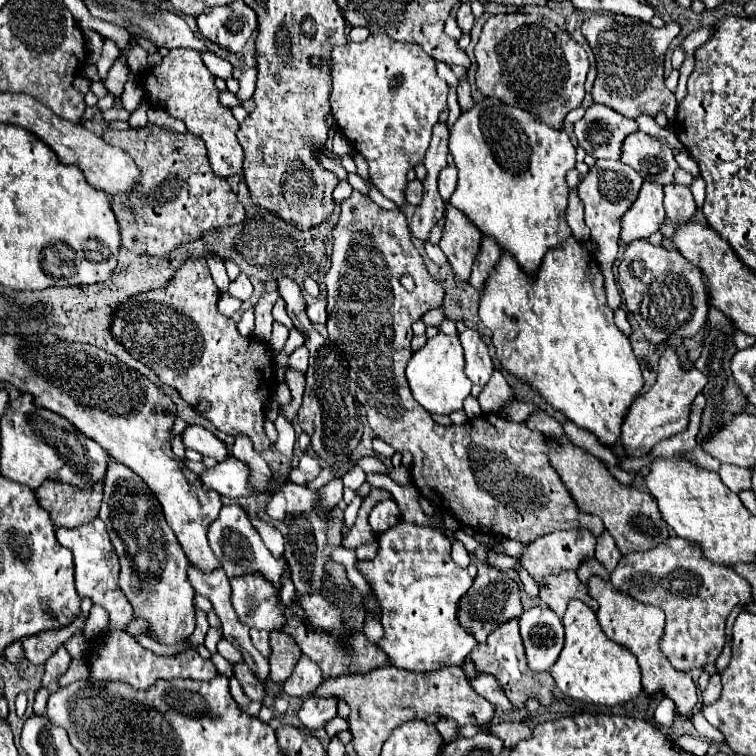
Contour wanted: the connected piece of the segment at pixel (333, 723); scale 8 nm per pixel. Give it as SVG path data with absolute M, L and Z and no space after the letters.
M334 718L334 720L330 720L326 726L326 734L328 734L328 738L334 738L338 732L342 732L342 730L348 730L348 724L342 720L342 718Z

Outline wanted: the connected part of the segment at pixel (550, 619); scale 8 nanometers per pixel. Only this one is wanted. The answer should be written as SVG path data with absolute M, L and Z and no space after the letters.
M542 606L524 610L520 616L520 636L528 666L534 672L548 672L564 646L564 628L556 612Z

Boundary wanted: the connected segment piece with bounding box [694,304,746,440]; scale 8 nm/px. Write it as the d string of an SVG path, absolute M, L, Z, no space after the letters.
M710 304L710 310L708 310L708 326L710 326L710 334L706 336L704 340L704 348L702 348L702 354L700 358L696 360L696 368L708 378L708 384L704 388L704 396L706 396L706 406L704 406L704 412L702 412L702 426L700 426L700 434L698 434L698 440L724 426L728 420L732 420L732 416L736 412L740 412L746 404L746 398L740 390L740 386L736 384L734 376L732 376L732 370L730 370L730 362L732 362L732 356L738 352L736 344L734 344L734 334L738 332L738 328L732 324L732 320L718 308L714 308Z

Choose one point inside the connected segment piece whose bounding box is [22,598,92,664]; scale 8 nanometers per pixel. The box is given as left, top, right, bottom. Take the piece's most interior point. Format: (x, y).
(39, 648)

